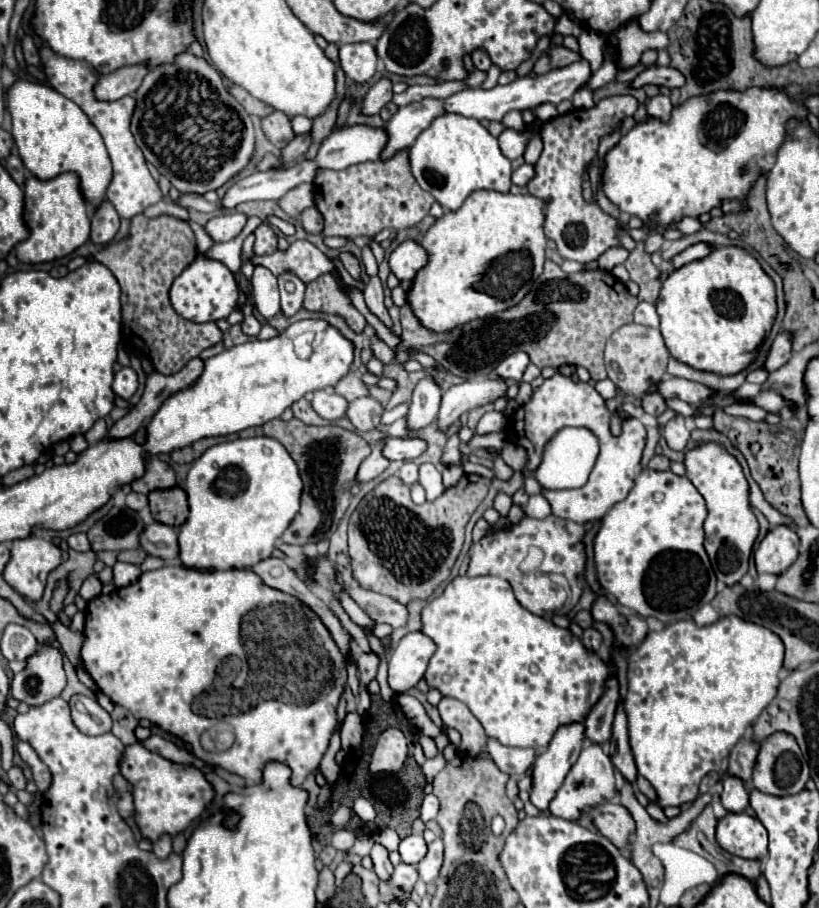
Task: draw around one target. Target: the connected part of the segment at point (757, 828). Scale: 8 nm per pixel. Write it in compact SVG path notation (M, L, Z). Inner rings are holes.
M747 812L727 814L717 824L717 842L733 856L761 860L767 856L767 830Z

